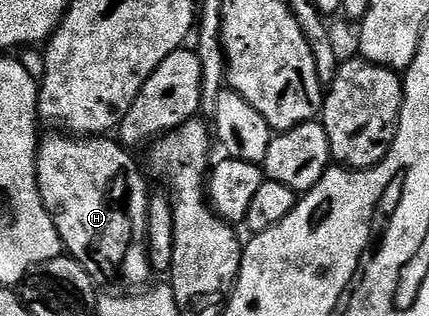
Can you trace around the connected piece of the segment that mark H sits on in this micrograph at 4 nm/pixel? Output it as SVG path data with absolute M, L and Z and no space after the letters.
M75 134L55 135L59 136L44 135L40 139L35 169L45 210L49 210L53 226L57 226L57 234L61 234L64 249L74 260L81 262L92 280L100 285L124 284L127 287L124 289L127 290L146 285L146 280L153 276L147 253L149 191L147 192L147 184L139 173L138 162L131 157L134 155L118 139L107 140L111 138L103 134L86 138Z

